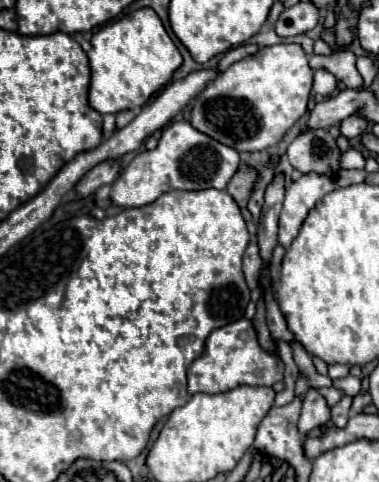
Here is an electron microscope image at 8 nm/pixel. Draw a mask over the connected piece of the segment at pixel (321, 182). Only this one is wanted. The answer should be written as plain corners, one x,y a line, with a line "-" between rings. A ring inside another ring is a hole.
308,172
302,174
298,180
294,180
286,188
286,198
280,214
280,230
278,230
278,242
288,248
292,240
298,236
304,218
314,208
314,204
328,192
336,190
336,178
330,174
318,174

